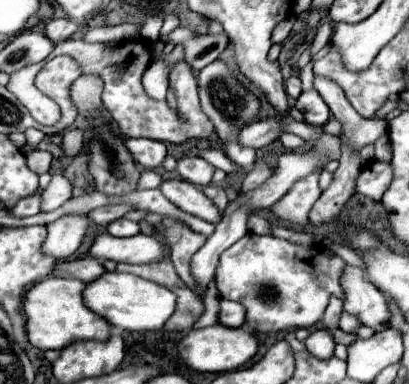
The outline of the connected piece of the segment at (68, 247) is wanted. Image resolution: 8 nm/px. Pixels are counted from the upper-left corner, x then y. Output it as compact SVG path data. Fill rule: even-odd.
M66 214L52 224L48 224L48 238L44 242L44 252L64 260L76 252L86 230L90 226L90 218L86 214Z

